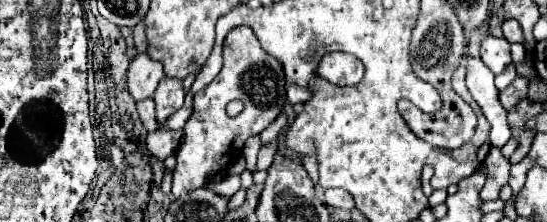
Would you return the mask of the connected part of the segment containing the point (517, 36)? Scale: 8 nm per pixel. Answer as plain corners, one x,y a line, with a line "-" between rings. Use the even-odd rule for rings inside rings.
509,19
509,21
503,23
503,37
505,37
509,43
525,43
521,25
519,25
519,21
515,21
515,19

